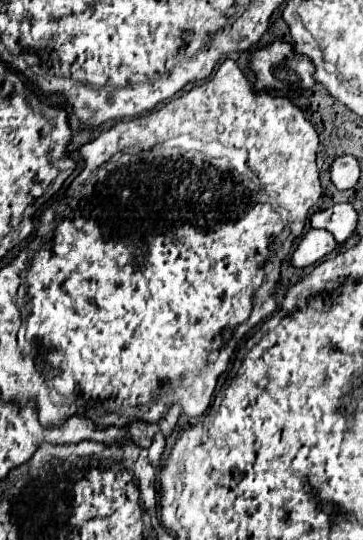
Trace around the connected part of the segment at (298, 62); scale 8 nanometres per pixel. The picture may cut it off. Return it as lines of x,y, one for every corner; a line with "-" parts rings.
273,40
271,44
251,52
249,70
257,78
257,90
289,90
289,86
311,88
315,84
315,68
309,58
293,54
291,44
283,40

